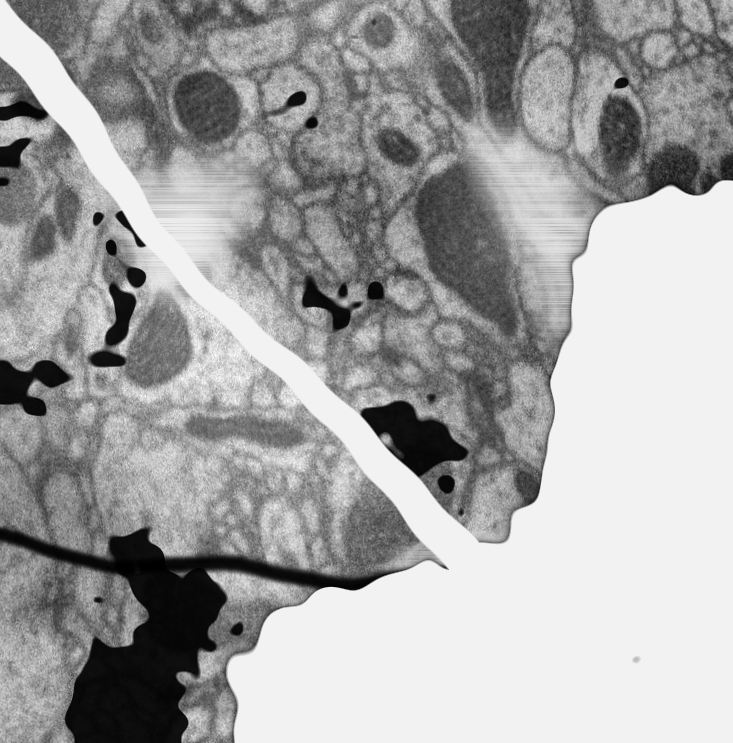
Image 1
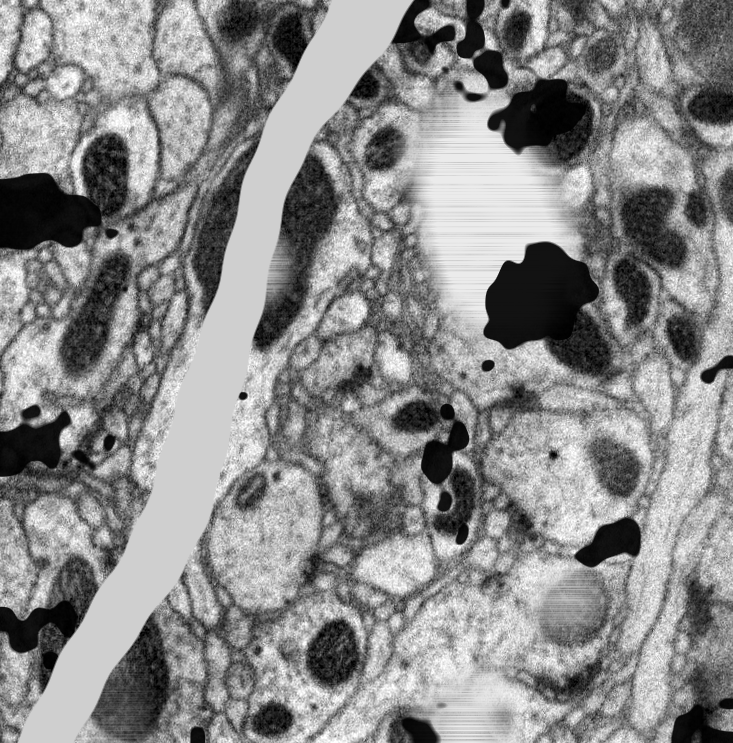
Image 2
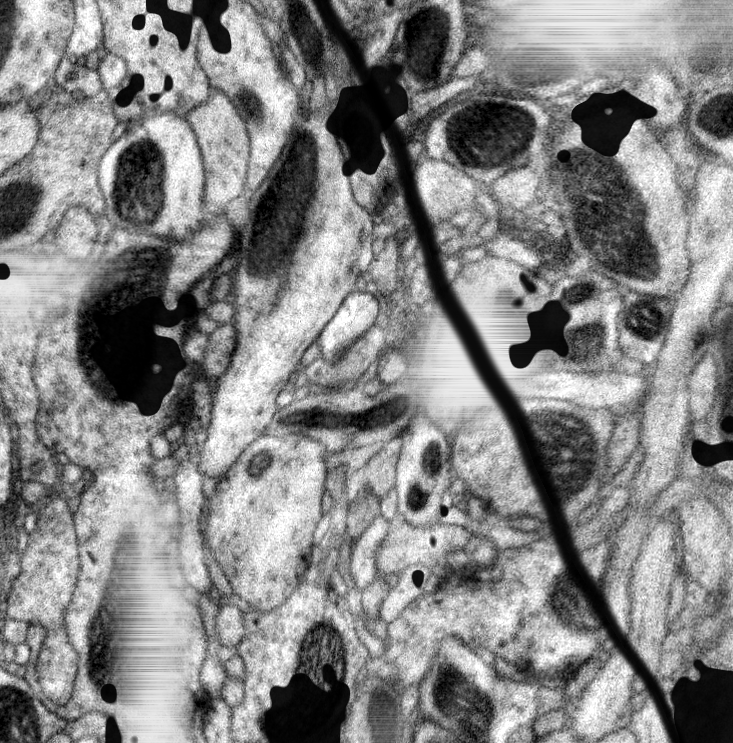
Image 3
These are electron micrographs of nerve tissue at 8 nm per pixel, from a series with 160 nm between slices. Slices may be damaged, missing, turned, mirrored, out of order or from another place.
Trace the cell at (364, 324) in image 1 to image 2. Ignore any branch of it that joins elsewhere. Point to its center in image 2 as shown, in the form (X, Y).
(394, 363)

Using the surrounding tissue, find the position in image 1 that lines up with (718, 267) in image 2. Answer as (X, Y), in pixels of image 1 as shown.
(36, 264)

